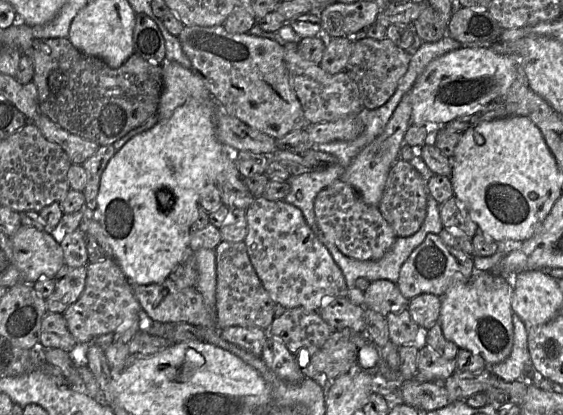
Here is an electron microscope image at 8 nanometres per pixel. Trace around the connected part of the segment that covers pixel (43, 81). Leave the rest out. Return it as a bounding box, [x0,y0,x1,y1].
[23,38,164,145]

